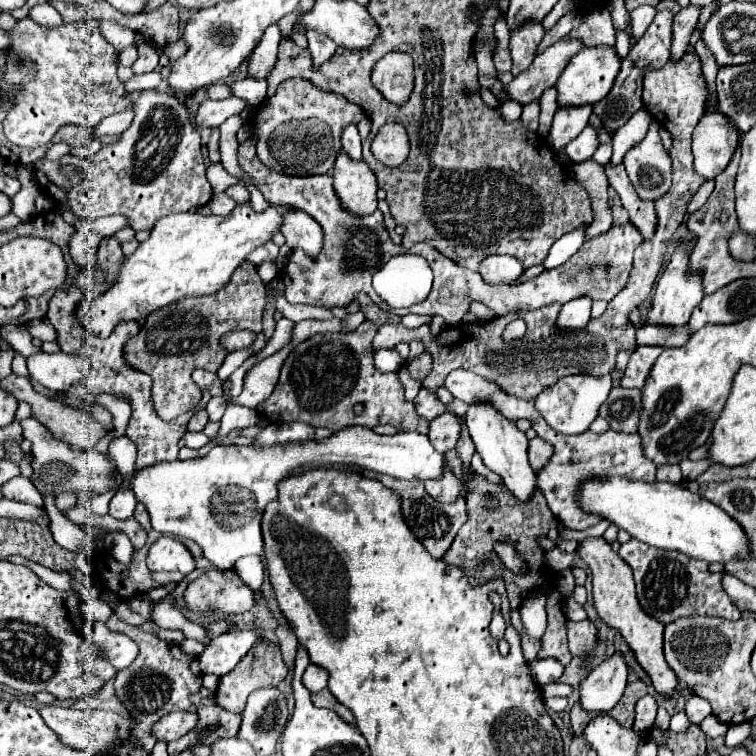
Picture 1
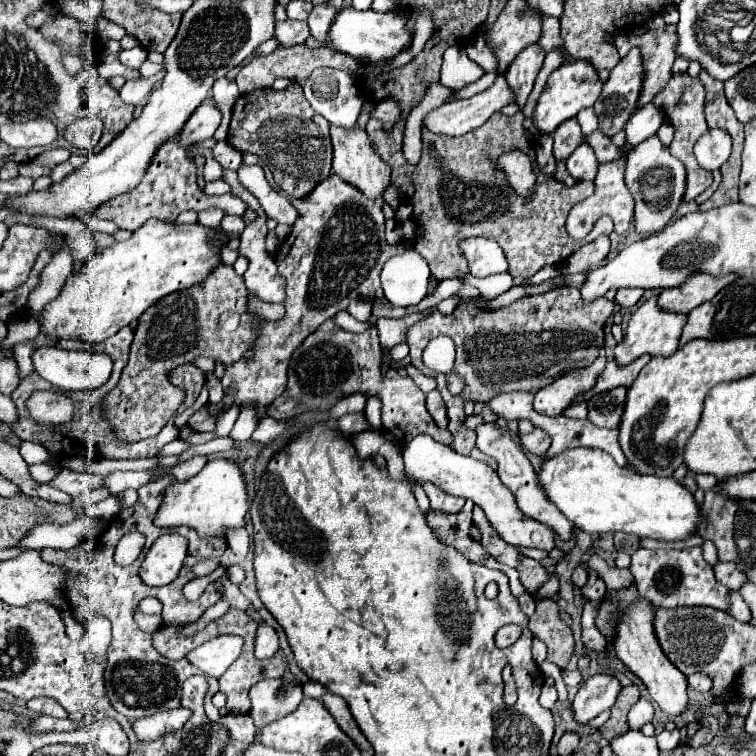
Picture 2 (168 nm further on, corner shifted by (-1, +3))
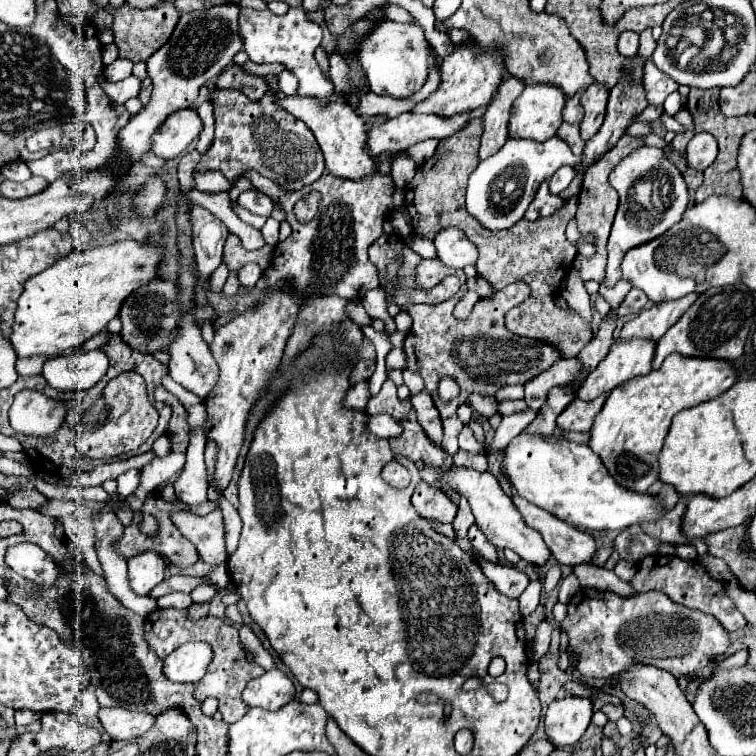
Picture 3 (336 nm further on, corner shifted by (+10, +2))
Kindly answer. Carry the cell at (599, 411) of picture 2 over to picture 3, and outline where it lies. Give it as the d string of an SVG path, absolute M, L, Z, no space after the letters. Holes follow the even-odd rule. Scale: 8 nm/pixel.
M606 394L590 400L590 402L584 402L580 398L574 398L566 410L558 416L558 426L564 428L564 430L576 430L576 432L588 432L594 424L594 418L596 414L602 410L604 406L604 400L606 400Z

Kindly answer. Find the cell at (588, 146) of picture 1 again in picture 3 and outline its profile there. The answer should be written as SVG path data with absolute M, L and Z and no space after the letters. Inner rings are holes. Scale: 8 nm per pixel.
M562 166L562 168L558 168L554 172L554 176L550 178L550 192L552 194L560 194L572 182L572 178L576 178L576 176L578 176L578 172L574 170L574 166Z

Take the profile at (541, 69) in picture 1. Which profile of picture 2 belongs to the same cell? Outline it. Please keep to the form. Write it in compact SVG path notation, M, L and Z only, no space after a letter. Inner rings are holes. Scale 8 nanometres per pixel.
M499 75L499 77L495 79L495 83L493 83L487 91L477 93L477 95L473 95L473 97L469 97L469 99L461 99L461 101L453 101L453 103L443 103L441 107L429 111L429 113L425 115L425 119L423 119L423 127L429 129L429 131L435 133L435 135L461 137L463 133L469 133L469 131L481 127L493 113L501 111L501 107L509 105L511 101L513 101L513 93L511 93L511 89L507 87L505 77Z

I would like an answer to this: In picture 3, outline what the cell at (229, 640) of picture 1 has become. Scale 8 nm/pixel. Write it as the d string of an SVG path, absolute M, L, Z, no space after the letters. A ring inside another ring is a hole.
M206 642L182 644L176 652L164 658L164 674L174 682L196 682L206 674L212 654L212 646Z

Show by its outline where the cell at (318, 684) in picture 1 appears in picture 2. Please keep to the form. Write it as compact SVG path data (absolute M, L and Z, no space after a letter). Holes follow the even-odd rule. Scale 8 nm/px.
M309 681L307 685L303 685L303 691L305 691L307 697L315 697L315 699L321 699L327 693L327 689L321 683L315 683L315 681Z

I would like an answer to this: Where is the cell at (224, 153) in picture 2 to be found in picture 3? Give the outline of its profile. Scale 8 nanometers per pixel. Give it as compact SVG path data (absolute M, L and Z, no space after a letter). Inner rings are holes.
M198 170L194 174L194 182L196 182L196 188L202 190L202 192L222 192L222 190L228 190L230 184L228 180L224 178L224 174L220 170Z

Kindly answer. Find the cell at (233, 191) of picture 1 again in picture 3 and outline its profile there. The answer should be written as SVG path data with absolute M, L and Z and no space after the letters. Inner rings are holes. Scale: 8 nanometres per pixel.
M222 262L210 278L210 289L215 292L221 292L228 276L229 270L225 263Z

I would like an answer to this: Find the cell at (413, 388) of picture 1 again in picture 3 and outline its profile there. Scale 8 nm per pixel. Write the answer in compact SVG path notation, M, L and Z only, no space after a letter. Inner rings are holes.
M404 370L402 374L404 374L404 384L410 388L410 394L418 394L424 390L424 380L420 378L420 374L410 370Z

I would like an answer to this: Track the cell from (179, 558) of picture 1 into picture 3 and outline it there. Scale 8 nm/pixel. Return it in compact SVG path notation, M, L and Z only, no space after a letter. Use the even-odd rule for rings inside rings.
M142 552L128 562L128 582L136 594L148 594L164 580L166 562L158 552Z

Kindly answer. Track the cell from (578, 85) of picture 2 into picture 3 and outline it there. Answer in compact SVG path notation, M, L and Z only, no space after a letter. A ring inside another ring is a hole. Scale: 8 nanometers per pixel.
M530 84L516 98L508 132L512 138L544 142L556 134L562 124L562 110L568 96L552 84Z

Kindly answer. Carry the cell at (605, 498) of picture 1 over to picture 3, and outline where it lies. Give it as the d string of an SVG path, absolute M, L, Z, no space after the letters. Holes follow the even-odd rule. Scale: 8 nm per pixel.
M520 434L508 444L502 468L522 498L578 530L624 530L632 524L656 522L668 512L658 494L636 492L616 484L590 446L564 438Z

